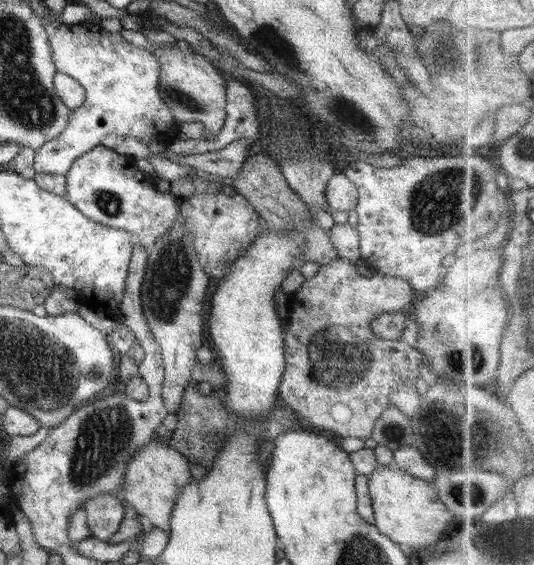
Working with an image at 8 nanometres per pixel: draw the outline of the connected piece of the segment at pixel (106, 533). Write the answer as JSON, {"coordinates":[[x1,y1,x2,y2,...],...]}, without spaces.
{"coordinates":[[97,495,83,505,91,536,104,542,118,530,129,506,122,498,114,495]]}

